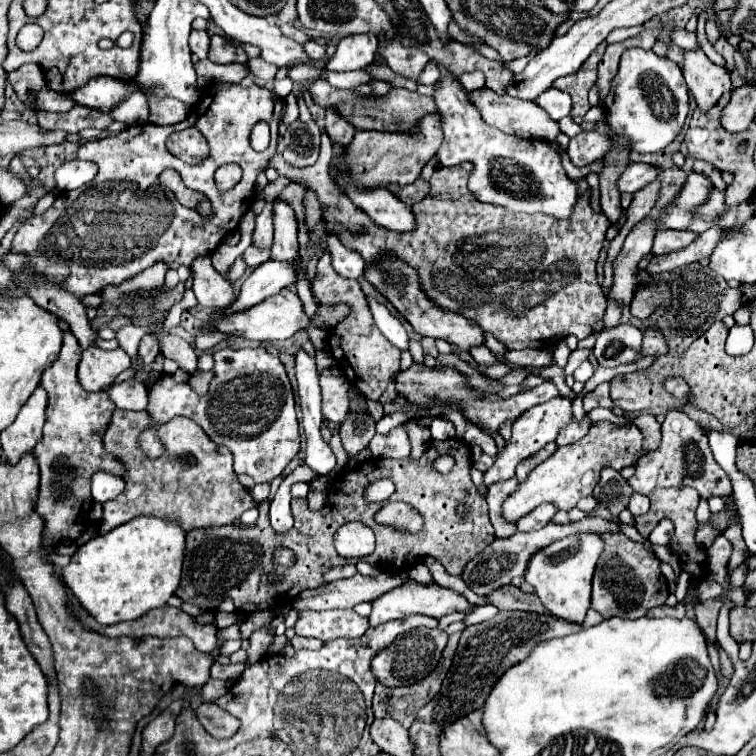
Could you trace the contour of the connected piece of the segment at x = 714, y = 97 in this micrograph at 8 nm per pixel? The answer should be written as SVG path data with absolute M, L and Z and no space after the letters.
M703 50L685 52L683 76L691 94L695 96L699 110L703 112L711 110L711 106L715 106L717 100L733 88L729 72L721 66L715 66L703 54Z

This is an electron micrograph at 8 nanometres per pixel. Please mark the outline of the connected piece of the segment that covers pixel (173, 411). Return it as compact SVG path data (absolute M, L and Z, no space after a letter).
M241 348L241 350L219 350L213 354L215 358L215 378L205 396L199 396L189 384L175 384L169 374L163 374L157 386L149 392L149 406L147 412L155 422L167 422L173 416L187 416L193 418L215 444L223 444L231 450L235 458L235 474L249 474L257 484L273 482L285 466L297 456L299 452L299 420L295 410L295 396L285 372L285 366L279 358L267 354L263 348Z

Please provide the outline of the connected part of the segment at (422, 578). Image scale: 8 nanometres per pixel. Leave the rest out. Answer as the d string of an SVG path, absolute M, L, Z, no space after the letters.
M417 562L409 568L408 575L421 584L434 583L431 573L423 562Z

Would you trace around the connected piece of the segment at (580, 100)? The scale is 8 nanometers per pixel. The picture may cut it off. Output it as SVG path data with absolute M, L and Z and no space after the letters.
M603 42L603 46L599 46L599 48L595 50L595 54L591 54L591 58L587 58L587 62L583 62L583 66L581 66L575 74L557 78L553 83L553 87L567 92L567 94L573 98L571 118L579 118L579 116L583 116L583 114L589 110L587 92L589 92L591 86L595 84L595 70L597 70L597 64L599 64L599 60L601 60L605 48L607 48L607 42Z

